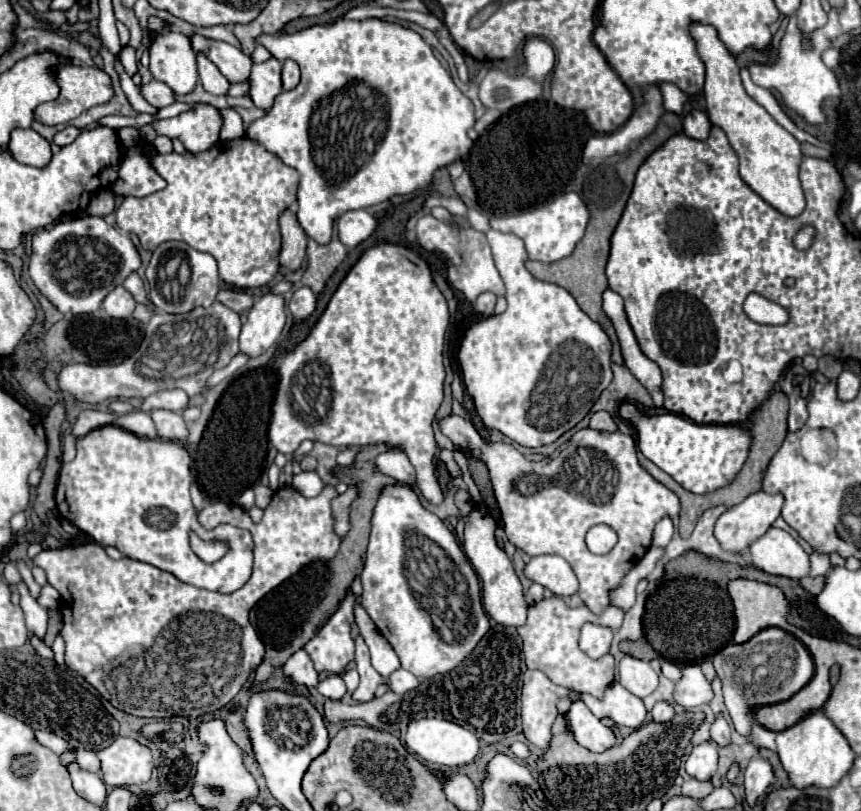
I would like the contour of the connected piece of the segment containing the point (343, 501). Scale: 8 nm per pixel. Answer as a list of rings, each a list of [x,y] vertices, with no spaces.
[[[348,487],[346,493],[342,493],[336,499],[332,499],[332,511],[334,511],[334,517],[336,517],[336,533],[340,537],[344,537],[346,531],[350,529],[348,513],[350,513],[350,503],[354,501],[354,497],[356,497],[356,489]]]

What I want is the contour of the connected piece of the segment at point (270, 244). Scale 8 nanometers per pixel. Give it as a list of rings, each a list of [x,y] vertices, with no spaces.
[[[246,137],[234,141],[218,141],[210,151],[198,155],[156,155],[152,159],[152,165],[168,185],[166,189],[142,199],[126,197],[116,211],[116,223],[120,229],[136,233],[142,247],[150,251],[160,243],[174,239],[184,241],[198,251],[210,253],[218,261],[220,279],[238,289],[262,287],[276,277],[280,269],[278,257],[282,249],[278,215],[294,203],[298,189],[298,173],[292,167],[284,165],[276,155],[268,153],[262,145]]]

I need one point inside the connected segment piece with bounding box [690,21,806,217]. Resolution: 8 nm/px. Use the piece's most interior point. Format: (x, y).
(769, 156)

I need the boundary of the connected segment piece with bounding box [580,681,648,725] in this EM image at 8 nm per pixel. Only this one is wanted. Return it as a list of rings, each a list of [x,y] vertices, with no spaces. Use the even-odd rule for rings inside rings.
[[[618,681],[606,689],[604,699],[596,699],[588,693],[582,693],[580,699],[596,717],[612,717],[618,725],[642,725],[648,719],[642,699],[632,695]]]

